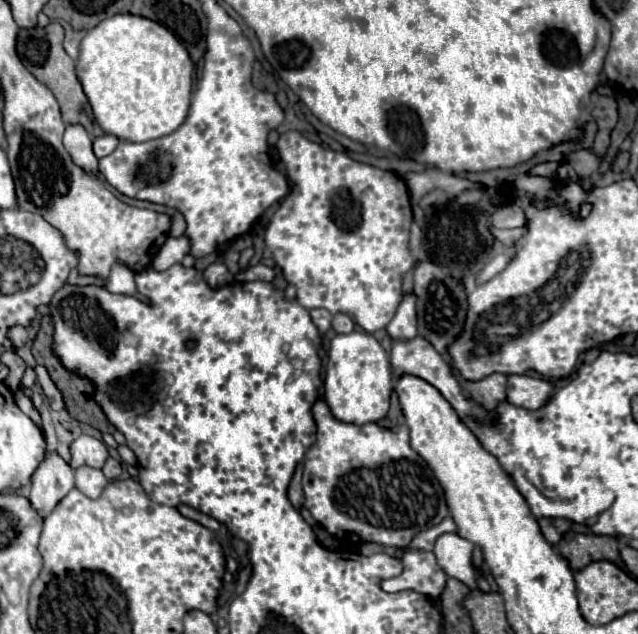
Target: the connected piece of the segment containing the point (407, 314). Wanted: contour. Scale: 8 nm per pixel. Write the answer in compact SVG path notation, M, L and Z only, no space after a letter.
M406 293L396 309L396 315L386 327L392 339L412 339L416 337L416 295Z

